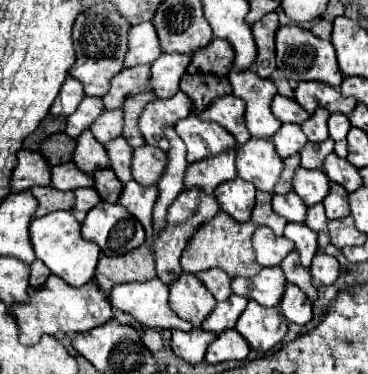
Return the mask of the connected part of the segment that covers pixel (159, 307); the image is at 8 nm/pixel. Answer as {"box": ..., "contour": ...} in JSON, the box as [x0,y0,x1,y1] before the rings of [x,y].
{"box":[110,278,194,330],"contour":[[[158,278],[114,286],[110,292],[110,302],[114,308],[132,314],[146,328],[158,328],[158,330],[194,328],[188,320],[178,318],[178,314],[170,310],[168,286]]]}

